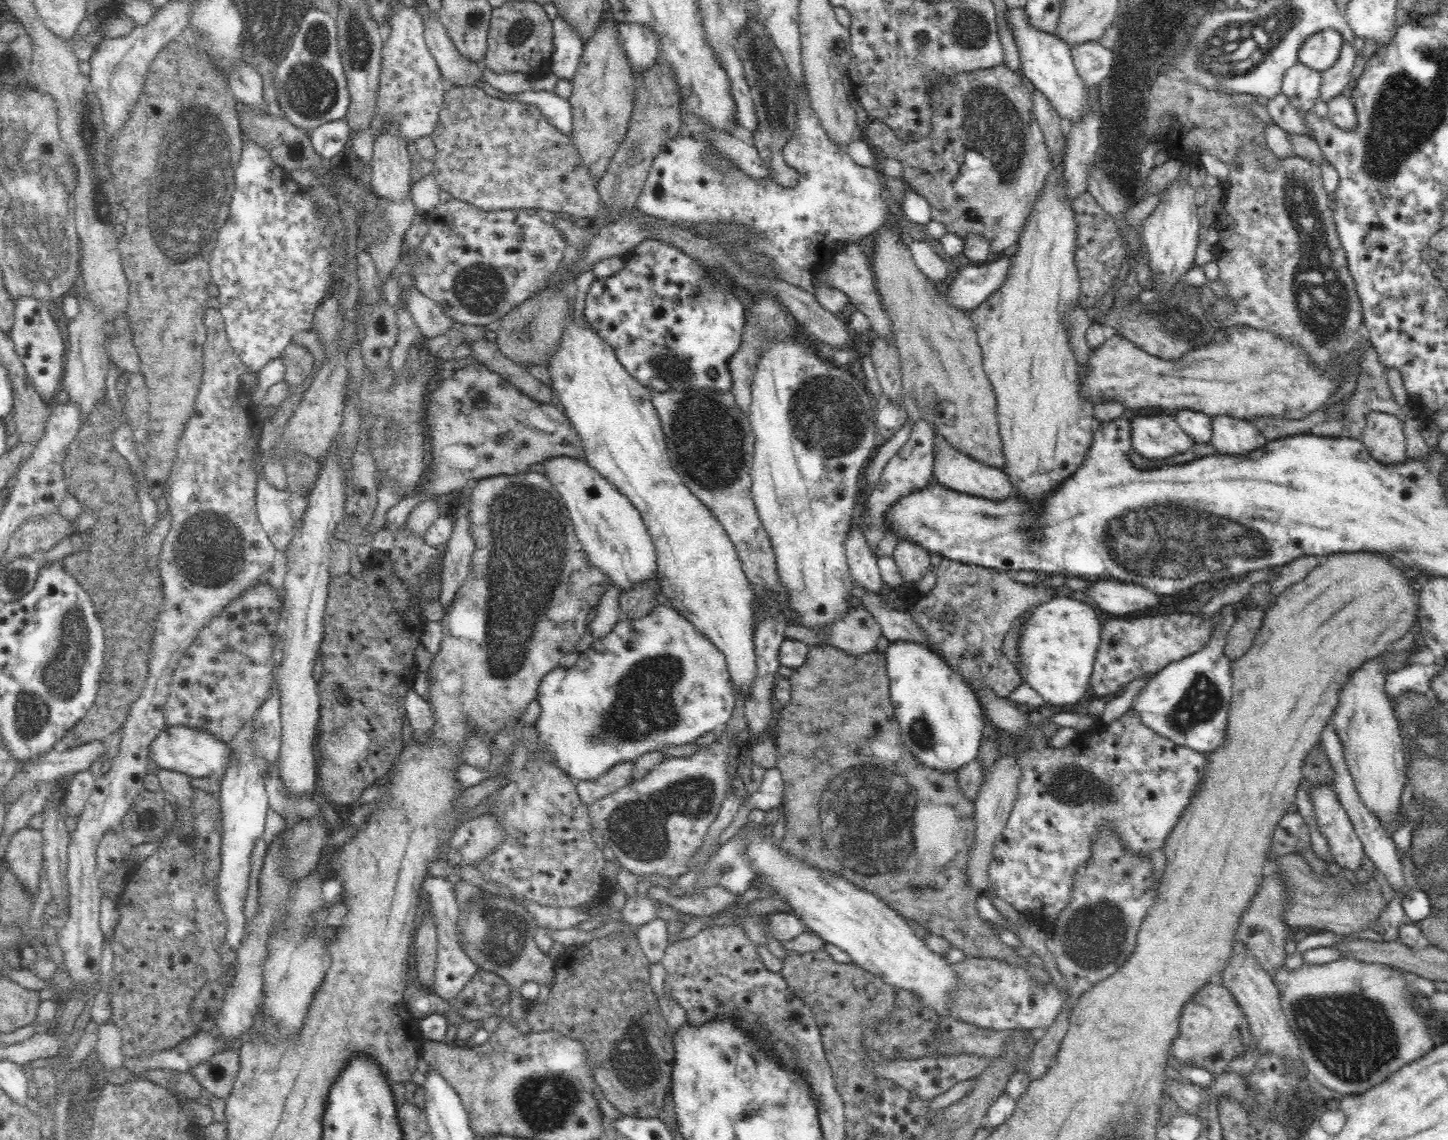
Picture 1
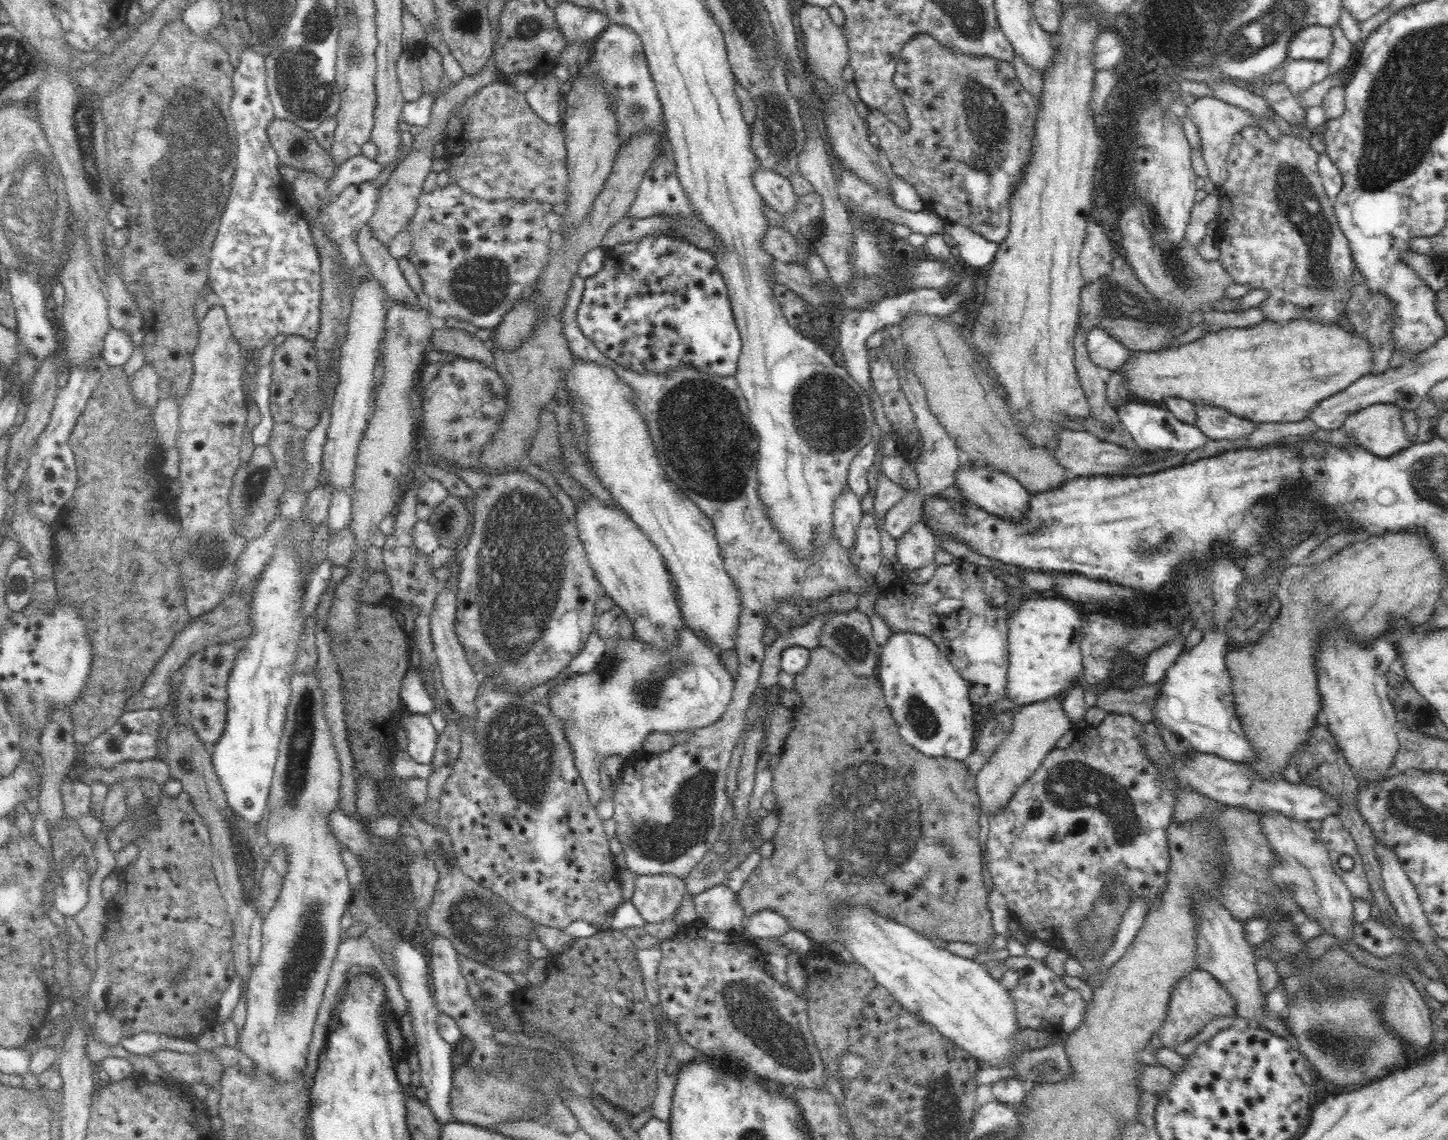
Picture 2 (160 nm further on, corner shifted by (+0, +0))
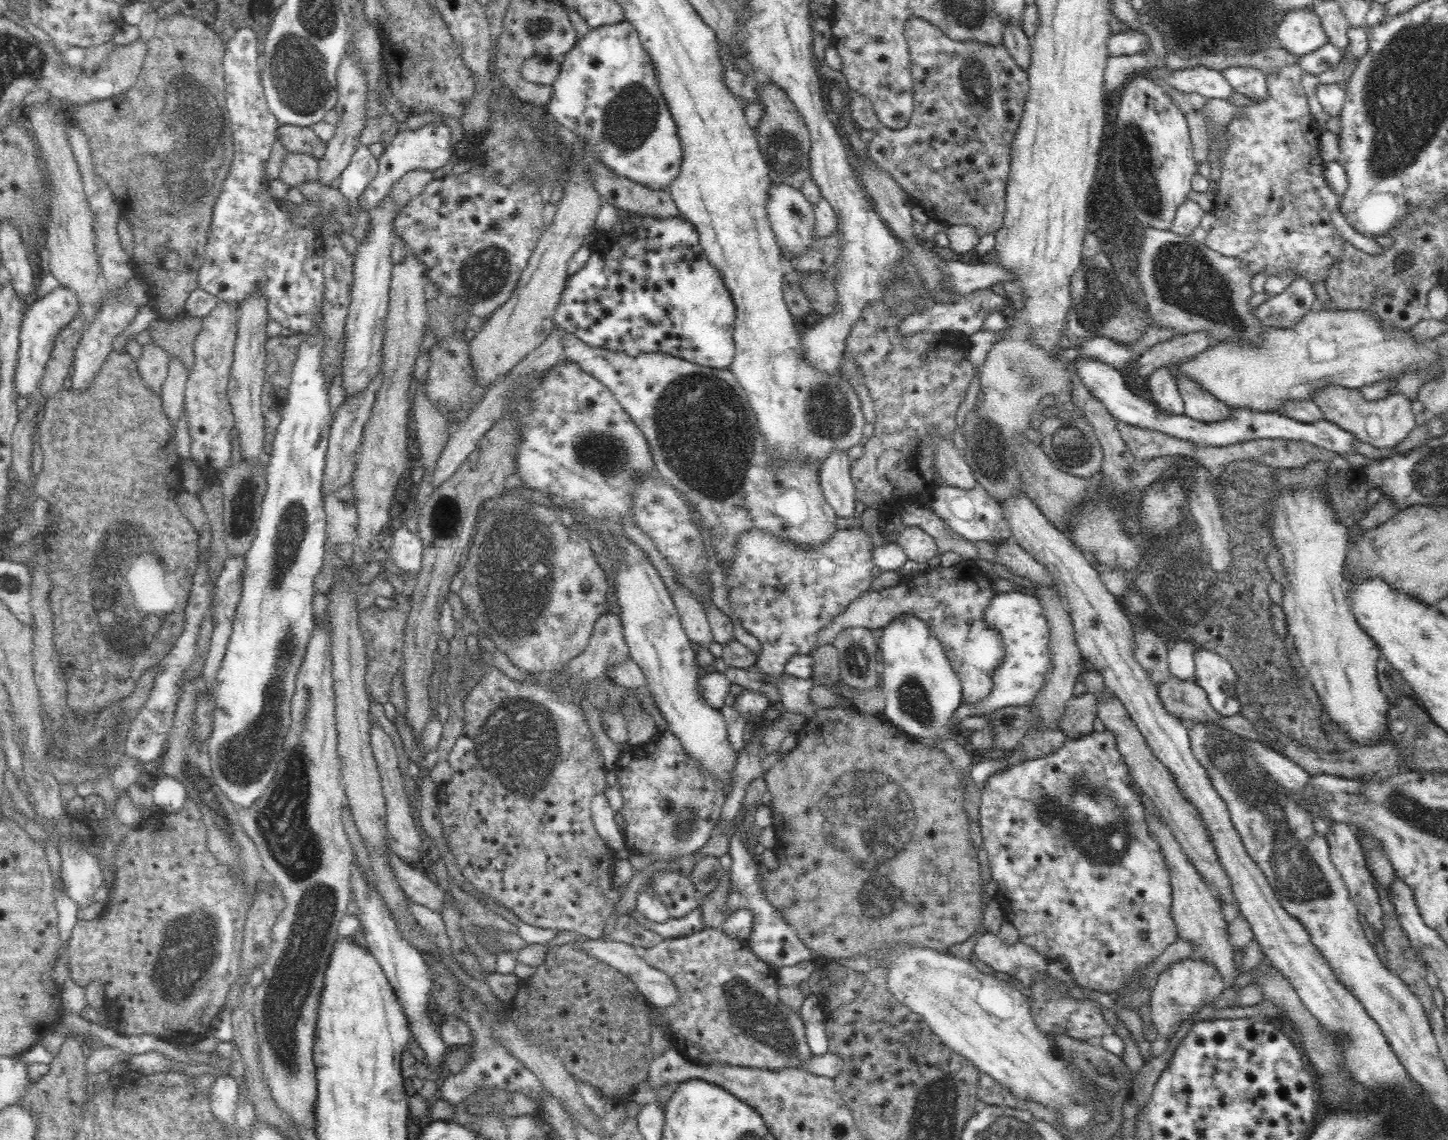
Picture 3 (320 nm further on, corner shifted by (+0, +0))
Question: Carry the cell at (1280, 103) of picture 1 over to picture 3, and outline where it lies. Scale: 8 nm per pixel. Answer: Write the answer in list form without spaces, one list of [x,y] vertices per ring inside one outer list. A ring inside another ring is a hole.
[[[1199,66],[1192,69],[1166,71],[1158,69],[1159,78],[1181,93],[1198,93],[1206,99],[1228,99],[1235,90],[1224,75],[1215,69]]]

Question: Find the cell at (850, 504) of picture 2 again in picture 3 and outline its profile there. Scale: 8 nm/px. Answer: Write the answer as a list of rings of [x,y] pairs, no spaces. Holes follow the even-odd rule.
[[[834,451],[823,460],[819,481],[826,501],[840,518],[854,516],[855,488],[850,474],[851,462],[846,451]]]

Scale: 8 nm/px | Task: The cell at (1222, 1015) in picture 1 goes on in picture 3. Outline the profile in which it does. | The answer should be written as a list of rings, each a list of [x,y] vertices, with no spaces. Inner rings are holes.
[[[1187,959],[1175,961],[1165,968],[1159,977],[1153,981],[1150,991],[1149,1004],[1153,1025],[1159,1037],[1170,1038],[1180,1028],[1183,1020],[1190,1019],[1204,1006],[1210,1006],[1226,988],[1222,975],[1218,969],[1208,961],[1202,959]]]

